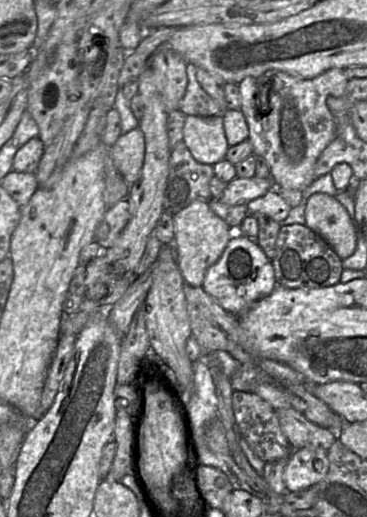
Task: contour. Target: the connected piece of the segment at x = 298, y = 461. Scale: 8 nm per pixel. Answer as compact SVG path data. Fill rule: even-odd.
M304 447L293 450L283 472L283 481L288 492L304 490L322 481L328 470L328 451Z

